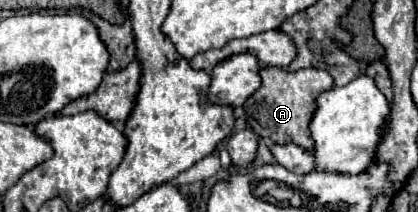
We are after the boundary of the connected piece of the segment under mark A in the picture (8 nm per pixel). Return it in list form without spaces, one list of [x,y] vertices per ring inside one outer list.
[[[262,68],[262,86],[244,102],[244,110],[248,116],[248,126],[262,138],[284,144],[296,142],[296,146],[312,152],[312,136],[308,134],[308,122],[316,112],[318,94],[330,90],[334,86],[332,76],[326,70],[304,68],[298,72],[288,72],[284,68]]]

